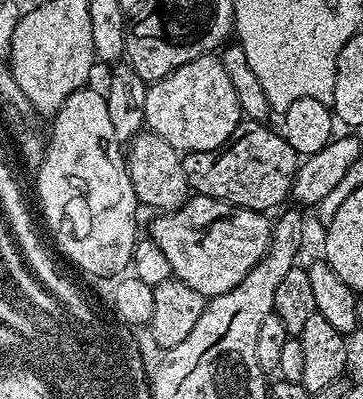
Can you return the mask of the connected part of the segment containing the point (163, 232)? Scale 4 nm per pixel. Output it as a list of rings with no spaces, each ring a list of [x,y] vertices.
[[[190,195],[189,199],[172,212],[161,212],[153,220],[147,232],[148,239],[153,240],[171,262],[171,270],[176,279],[181,280],[191,290],[199,290],[199,294],[212,298],[219,294],[227,294],[227,290],[235,290],[247,274],[251,274],[254,266],[269,251],[271,239],[271,220],[264,212],[256,212],[250,208],[240,208],[237,204],[228,204],[226,200],[216,200],[210,196]]]

